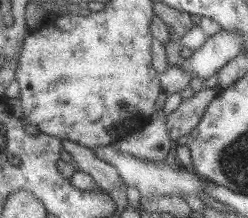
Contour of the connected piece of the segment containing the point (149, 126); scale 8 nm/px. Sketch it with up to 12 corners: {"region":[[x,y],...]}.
{"region":[[162,105],[141,131],[111,146],[143,160],[161,162],[170,143]]}

